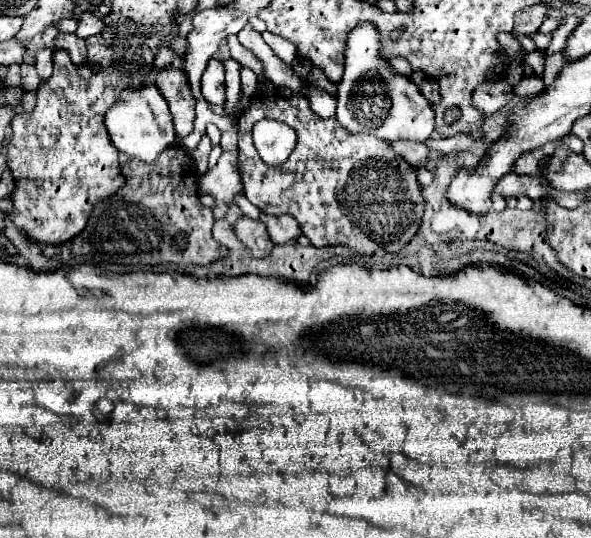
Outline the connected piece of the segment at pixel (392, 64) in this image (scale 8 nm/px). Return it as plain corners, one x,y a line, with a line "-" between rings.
403,57
391,59
391,61
389,61
389,69
391,69
393,73
399,73
399,75
411,75
411,65
409,65

